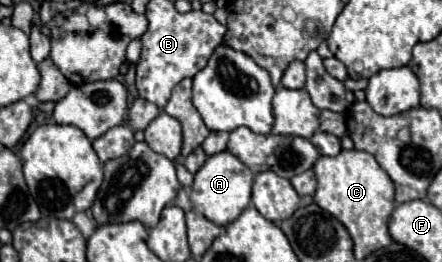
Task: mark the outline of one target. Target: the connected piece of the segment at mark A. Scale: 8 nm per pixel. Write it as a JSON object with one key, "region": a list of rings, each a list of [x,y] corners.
{"region":[[[221,151],[217,155],[207,157],[201,171],[195,173],[195,183],[191,187],[193,189],[191,201],[193,201],[195,211],[201,211],[207,219],[213,219],[213,223],[229,225],[249,205],[251,185],[253,185],[253,173],[249,171],[249,167],[245,167],[233,153]]]}

